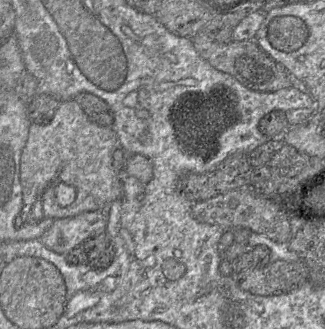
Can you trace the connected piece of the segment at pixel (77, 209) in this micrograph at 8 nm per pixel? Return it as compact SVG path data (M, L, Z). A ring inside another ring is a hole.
M74 99L60 102L48 124L31 122L20 161L20 215L23 215L23 219L61 219L107 209L112 202L122 197L121 174L112 165L112 154L117 147L121 146L118 145L114 130L91 121Z

